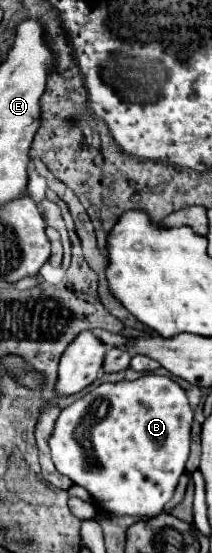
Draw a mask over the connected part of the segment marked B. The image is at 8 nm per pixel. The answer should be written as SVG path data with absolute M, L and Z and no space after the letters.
M147 373L135 381L101 383L61 411L49 437L51 457L59 473L67 475L73 483L91 493L95 509L101 509L97 513L117 517L157 517L173 497L179 477L185 471L185 463L189 459L191 423L193 409L187 395L171 377Z

